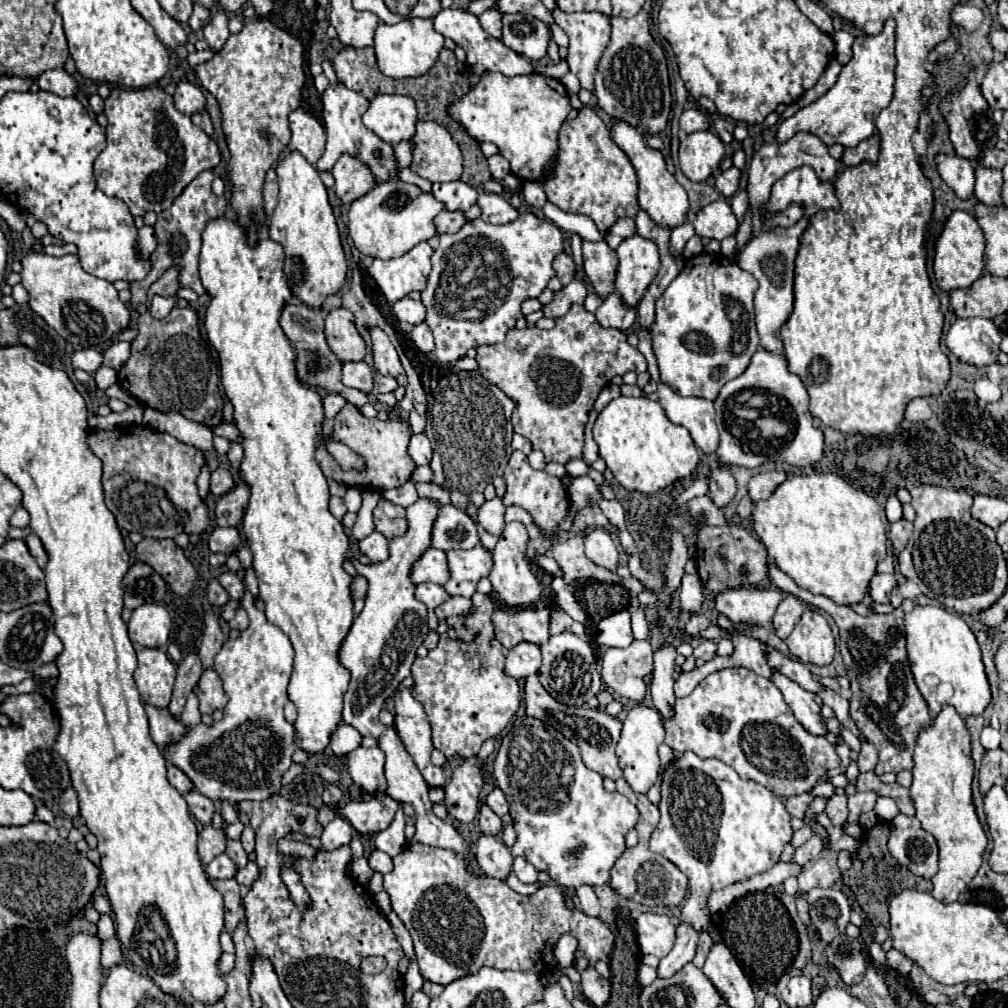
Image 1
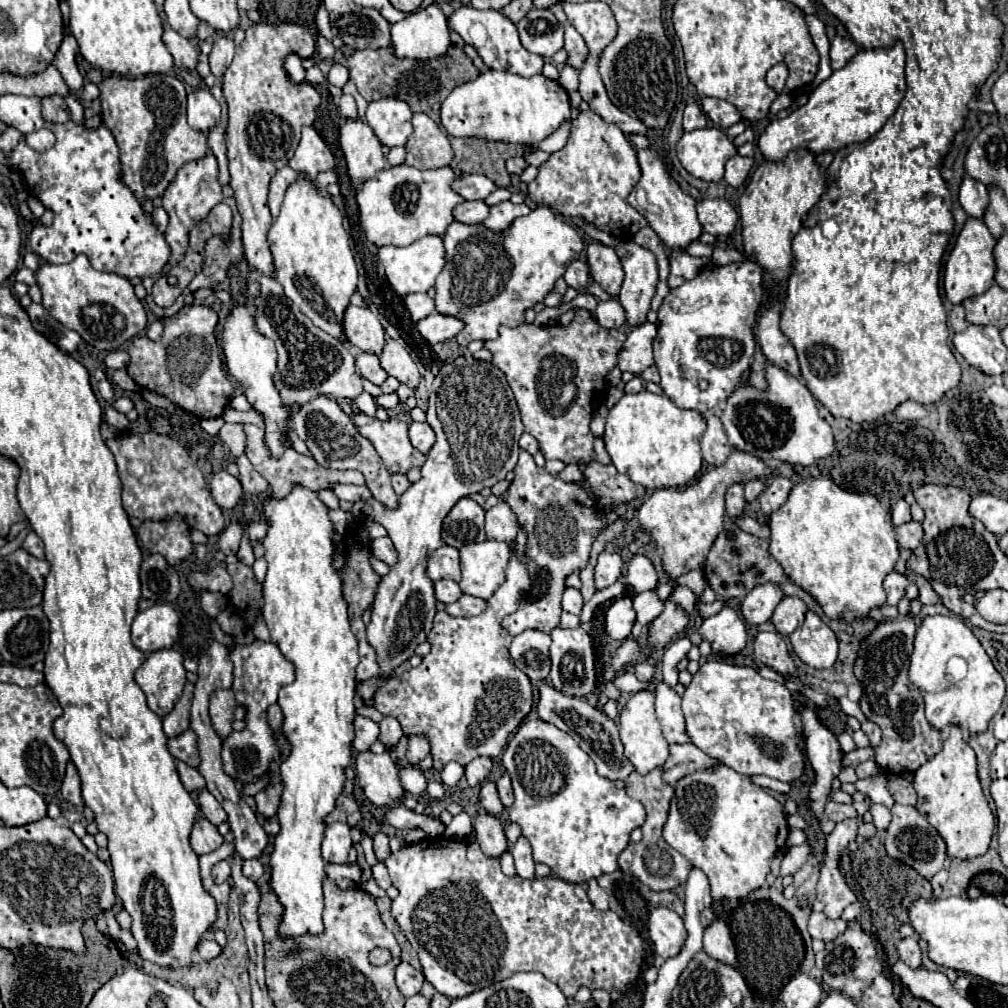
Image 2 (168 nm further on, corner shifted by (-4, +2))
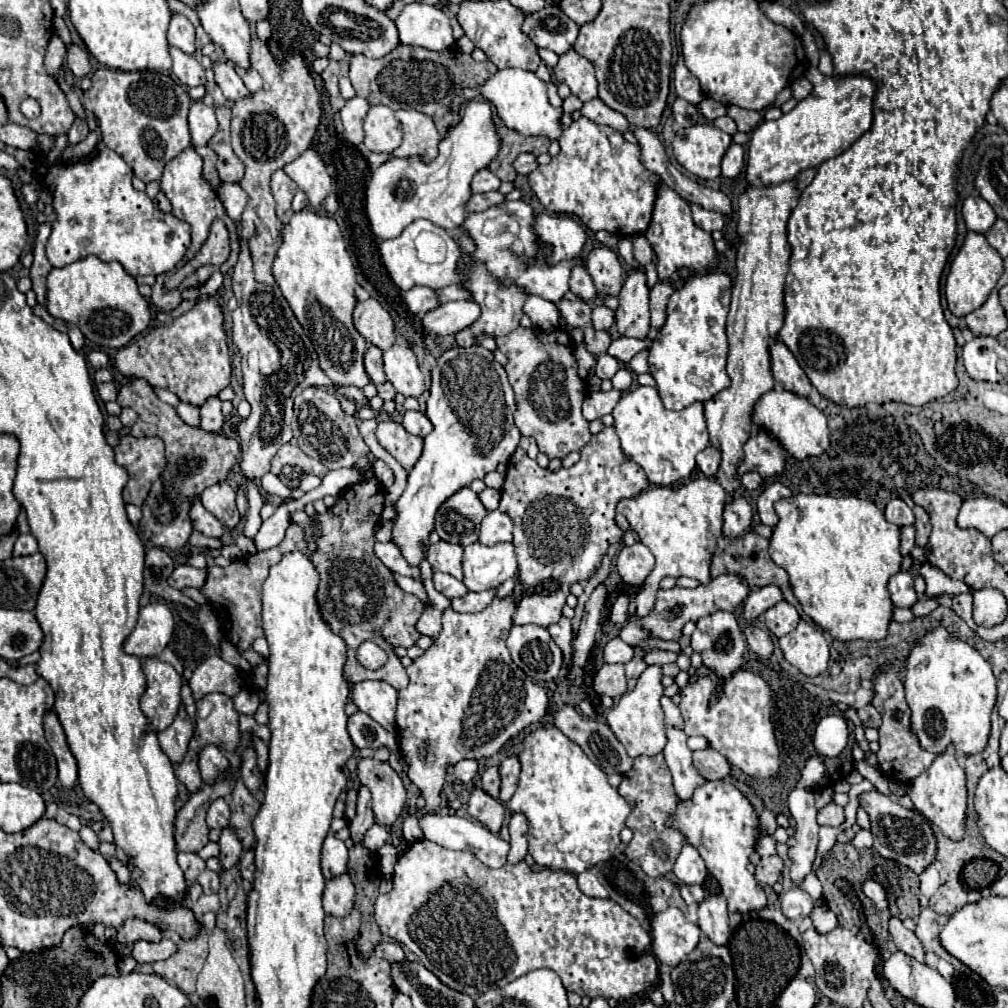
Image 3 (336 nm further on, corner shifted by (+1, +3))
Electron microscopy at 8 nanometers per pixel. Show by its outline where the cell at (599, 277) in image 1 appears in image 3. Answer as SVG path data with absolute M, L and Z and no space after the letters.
M606 246L594 248L588 254L586 270L592 276L598 294L618 296L618 292L622 288L622 272L624 270L622 270L618 256L610 248L606 248Z

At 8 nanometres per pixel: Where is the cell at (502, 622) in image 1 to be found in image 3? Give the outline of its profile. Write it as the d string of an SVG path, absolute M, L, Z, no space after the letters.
M604 428L600 434L596 434L582 450L580 450L580 462L572 468L560 468L558 472L550 472L546 468L540 468L536 460L528 458L522 448L514 452L514 456L508 462L508 472L504 486L500 490L500 510L506 512L514 522L514 550L520 564L520 580L544 580L550 586L550 594L530 594L524 596L518 602L514 624L538 624L548 628L550 624L558 622L562 618L562 608L566 604L566 596L570 594L568 588L574 582L584 582L594 574L598 568L598 562L602 560L602 554L612 542L622 540L622 530L614 522L614 510L616 504L622 498L632 498L648 488L648 480L644 476L644 470L638 464L630 464L622 458L622 450L618 446L618 436L612 428Z

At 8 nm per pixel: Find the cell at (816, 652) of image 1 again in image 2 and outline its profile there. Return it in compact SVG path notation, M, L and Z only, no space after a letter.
M807 611L801 633L797 629L789 639L795 655L813 669L831 669L837 661L835 633L813 611Z

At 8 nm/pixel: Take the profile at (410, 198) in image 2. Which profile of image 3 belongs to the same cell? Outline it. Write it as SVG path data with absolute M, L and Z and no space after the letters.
M470 100L464 108L462 120L454 128L448 130L448 136L444 140L440 140L440 154L436 160L432 160L430 164L424 164L420 158L390 158L372 174L368 188L366 188L366 216L370 220L372 232L380 240L398 238L404 232L404 228L410 226L418 218L426 218L444 230L458 228L466 218L464 204L472 196L470 192L472 176L480 168L486 168L490 164L490 160L498 154L498 148L500 148L500 138L496 136L496 130L492 124L490 104L480 102L480 100Z

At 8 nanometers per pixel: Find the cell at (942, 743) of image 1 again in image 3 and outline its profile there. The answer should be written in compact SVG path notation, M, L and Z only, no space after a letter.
M950 744L942 754L936 756L936 760L926 768L920 776L908 782L906 786L910 800L914 802L914 808L926 816L938 830L948 836L950 840L958 842L964 838L966 832L966 810L968 810L968 794L966 794L966 772L960 766L958 754L954 746Z

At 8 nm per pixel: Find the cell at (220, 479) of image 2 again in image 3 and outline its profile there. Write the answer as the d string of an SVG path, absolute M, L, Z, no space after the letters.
M218 482L214 486L204 488L202 492L204 508L214 514L226 528L236 528L240 522L240 514L236 510L236 492L228 482Z

